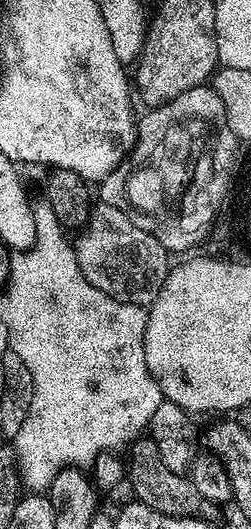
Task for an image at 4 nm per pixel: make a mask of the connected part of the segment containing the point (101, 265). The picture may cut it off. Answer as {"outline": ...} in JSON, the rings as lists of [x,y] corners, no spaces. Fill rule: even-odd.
{"outline":[[[100,202],[94,203],[93,213],[85,234],[85,237],[76,240],[75,251],[79,266],[87,280],[91,282],[91,286],[99,286],[99,290],[103,290],[103,294],[111,294],[111,298],[115,298],[119,302],[142,306],[150,306],[149,304],[155,303],[160,298],[161,291],[164,288],[166,291],[171,280],[169,249],[162,246],[159,238],[147,234],[147,230],[139,230],[139,226],[135,226],[135,222],[131,222],[131,218],[127,218],[127,214],[123,214],[123,210],[115,210],[115,206],[107,206]]]}

